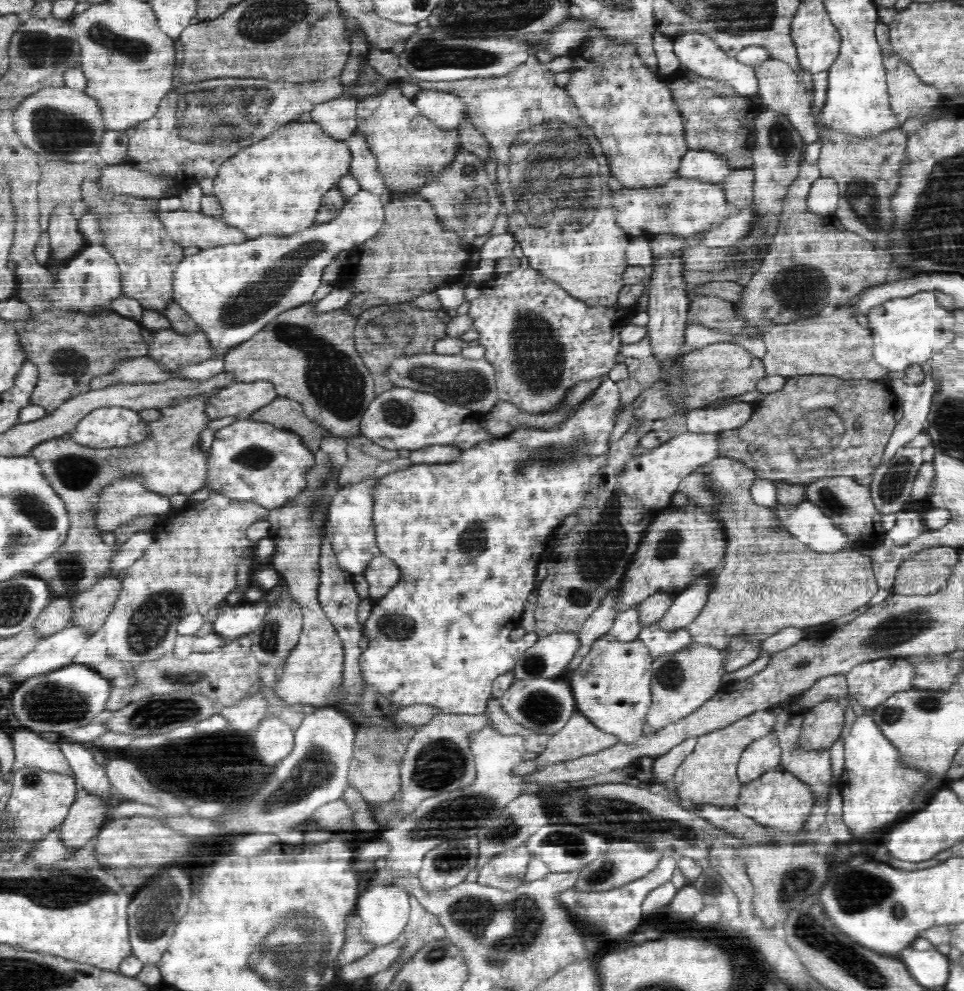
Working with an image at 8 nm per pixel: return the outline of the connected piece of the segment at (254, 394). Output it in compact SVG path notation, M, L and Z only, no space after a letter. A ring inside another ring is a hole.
M236 382L235 385L222 388L210 395L205 414L212 421L226 416L250 419L256 410L261 410L276 397L276 389L270 382Z

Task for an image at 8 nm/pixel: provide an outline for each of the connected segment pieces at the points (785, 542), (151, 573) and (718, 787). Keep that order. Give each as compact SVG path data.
M718 457L706 464L702 464L700 468L694 470L692 474L688 474L687 478L679 485L679 491L688 496L689 500L693 504L698 505L702 509L710 509L710 512L714 513L714 517L718 517L718 520L722 521L723 530L726 534L726 552L723 565L719 568L719 573L714 581L714 588L709 591L708 598L702 612L689 624L687 627L689 633L692 635L693 641L696 641L702 645L708 645L721 651L726 649L726 646L730 644L730 640L735 635L745 634L745 638L766 640L768 636L778 633L784 628L796 626L800 629L808 629L809 626L823 626L825 623L831 622L848 614L860 606L864 606L868 601L878 592L877 580L873 571L872 559L868 555L862 554L854 548L846 548L840 550L840 552L830 552L830 554L816 552L811 548L808 548L805 544L802 544L796 537L791 535L786 529L778 528L778 524L775 524L775 516L772 513L772 509L768 507L760 506L753 501L751 497L752 484L757 480L755 470L752 470L744 463L728 457Z
M216 492L204 501L186 507L180 513L169 515L166 526L155 533L156 542L146 550L146 554L122 572L122 590L114 603L106 622L104 640L108 644L108 654L120 661L128 662L137 669L144 661L157 661L174 652L174 642L179 632L178 622L192 613L207 615L209 610L230 599L236 589L236 574L240 562L252 563L254 542L246 536L246 530L253 522L266 519L269 515L264 506L252 501L235 501Z
M771 709L758 710L708 734L696 737L694 750L675 770L675 784L680 798L689 798L699 805L736 807L741 786L737 766L744 749L766 736L777 724L777 715Z

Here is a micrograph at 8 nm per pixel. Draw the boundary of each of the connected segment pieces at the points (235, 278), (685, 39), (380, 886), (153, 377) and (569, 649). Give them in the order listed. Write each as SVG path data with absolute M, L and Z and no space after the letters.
M360 189L342 206L340 214L330 222L312 225L292 236L266 236L248 239L222 246L201 249L195 255L185 256L172 276L173 295L178 303L194 322L200 325L211 342L212 358L200 365L174 370L174 377L183 380L206 381L225 371L225 358L230 350L250 341L259 330L287 310L312 302L314 292L320 288L324 268L336 260L336 256L344 250L350 251L356 244L362 244L368 238L378 234L385 220L384 204L380 197Z
M694 31L682 33L680 37L674 39L674 50L679 58L681 68L684 66L683 69L695 72L702 78L712 78L725 82L728 86L734 88L735 93L739 94L740 97L760 96L758 94L759 82L754 68L726 55L726 51L720 49L720 46L716 45L710 37Z
M374 883L374 886L367 887L359 896L356 906L356 914L362 919L359 928L362 940L376 946L398 940L409 921L410 898L411 895L406 890L394 884Z
M147 356L120 361L118 368L114 368L110 374L94 378L90 388L98 390L112 384L160 384L172 378L170 371L166 371L156 360Z
M553 630L545 637L539 637L534 646L525 650L513 668L514 678L518 680L561 678L566 667L580 648L577 632Z

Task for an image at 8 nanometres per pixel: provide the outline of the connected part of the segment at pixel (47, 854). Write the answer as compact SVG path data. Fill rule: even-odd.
M53 830L44 838L36 841L28 854L28 861L38 866L54 865L74 856L75 850L67 848L59 838L58 830Z

